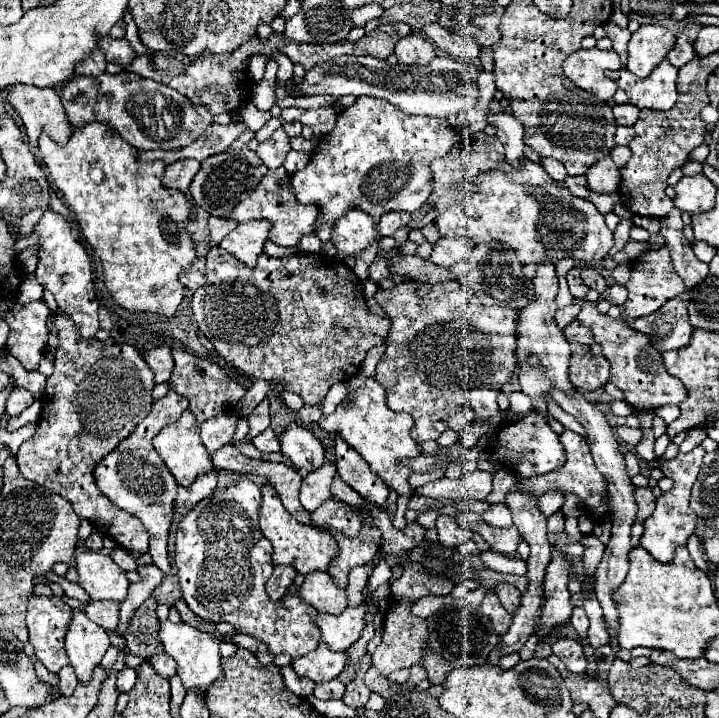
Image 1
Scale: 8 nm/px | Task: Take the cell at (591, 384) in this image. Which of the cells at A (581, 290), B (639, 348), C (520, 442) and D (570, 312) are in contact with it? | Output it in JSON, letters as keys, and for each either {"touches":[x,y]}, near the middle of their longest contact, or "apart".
{"A":"apart","B":{"touches":[597,344]},"C":"apart","D":{"touches":[569,323]}}

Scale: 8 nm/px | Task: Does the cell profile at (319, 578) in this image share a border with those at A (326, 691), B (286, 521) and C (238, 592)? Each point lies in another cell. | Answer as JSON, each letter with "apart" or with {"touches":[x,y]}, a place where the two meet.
{"A":"apart","B":{"touches":[315,571]},"C":{"touches":[305,603]}}

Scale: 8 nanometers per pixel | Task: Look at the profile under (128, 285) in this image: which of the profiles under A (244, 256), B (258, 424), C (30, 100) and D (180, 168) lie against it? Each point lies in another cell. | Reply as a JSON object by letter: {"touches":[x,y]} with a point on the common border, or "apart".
{"A":"apart","B":"apart","C":{"touches":[53,139]},"D":{"touches":[170,188]}}

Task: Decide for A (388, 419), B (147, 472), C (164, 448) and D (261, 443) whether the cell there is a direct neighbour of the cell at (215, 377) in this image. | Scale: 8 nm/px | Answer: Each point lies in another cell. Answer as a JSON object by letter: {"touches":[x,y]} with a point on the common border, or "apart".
{"A":"apart","B":{"touches":[181,396]},"C":{"touches":[193,415]},"D":"apart"}

